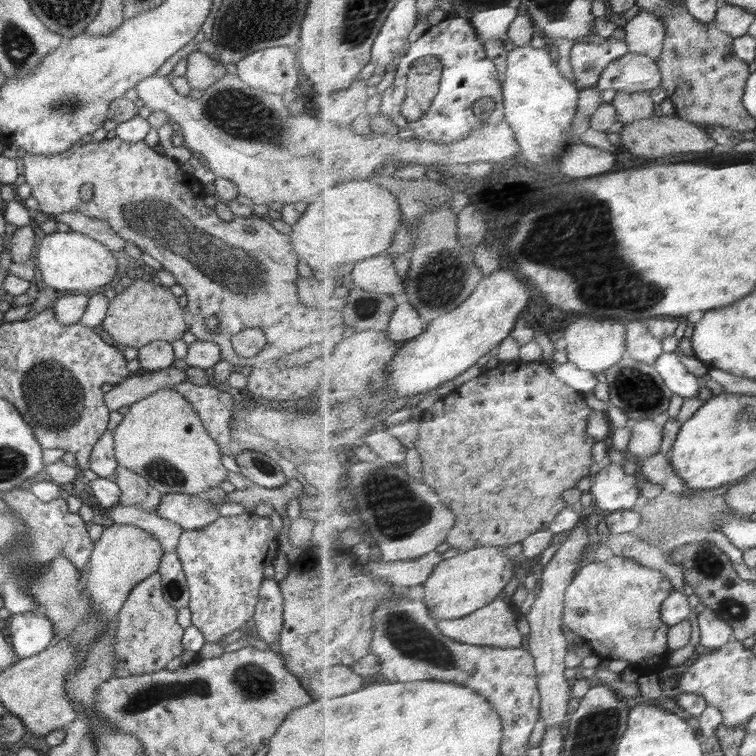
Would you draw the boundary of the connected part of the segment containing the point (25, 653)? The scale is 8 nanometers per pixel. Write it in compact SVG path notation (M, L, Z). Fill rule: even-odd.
M38 612L13 614L10 638L17 658L28 658L54 642L53 624Z

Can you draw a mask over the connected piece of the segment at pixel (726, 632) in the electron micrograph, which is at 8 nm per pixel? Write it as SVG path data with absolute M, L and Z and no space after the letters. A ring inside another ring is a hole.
M706 607L698 616L701 630L701 644L713 651L729 644L734 634L734 627L718 616L710 607Z

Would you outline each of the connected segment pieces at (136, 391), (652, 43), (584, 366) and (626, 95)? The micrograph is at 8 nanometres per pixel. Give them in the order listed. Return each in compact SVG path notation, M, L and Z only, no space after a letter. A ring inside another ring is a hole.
M168 367L151 373L131 374L114 385L110 392L104 394L105 405L110 411L121 406L130 406L154 394L158 390L170 389L178 383L187 382L185 370Z
M642 10L626 26L626 41L631 52L648 54L658 60L665 52L666 37L669 36L667 22L655 12Z
M582 318L578 322L574 322L572 326L568 326L566 334L564 334L563 341L565 341L565 348L569 354L569 360L575 362L582 370L590 372L607 372L607 370L614 365L617 365L625 356L628 356L628 334L629 326L622 324L622 322L596 322L594 318Z
M617 91L613 103L617 106L619 120L624 123L633 123L652 117L656 110L652 91Z

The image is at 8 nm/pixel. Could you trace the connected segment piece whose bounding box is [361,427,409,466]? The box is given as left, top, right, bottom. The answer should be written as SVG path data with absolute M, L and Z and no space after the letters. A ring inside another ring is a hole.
M384 427L375 428L361 442L370 445L381 456L382 463L404 466L408 458L409 448Z

